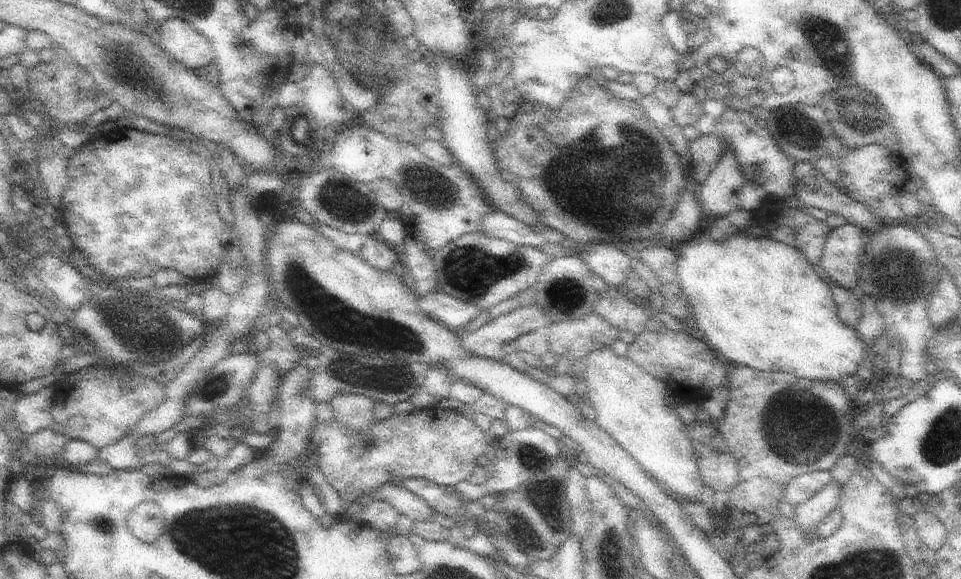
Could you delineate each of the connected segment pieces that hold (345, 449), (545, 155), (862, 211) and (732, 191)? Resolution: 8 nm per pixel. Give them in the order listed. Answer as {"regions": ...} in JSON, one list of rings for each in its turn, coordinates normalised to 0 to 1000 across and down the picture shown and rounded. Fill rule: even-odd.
{"regions":[[[[456,701],[410,715],[398,727],[391,724],[379,743],[362,739],[350,720],[341,729],[328,722],[322,753],[339,829],[362,870],[379,853],[385,855],[399,836],[418,838],[431,824],[475,841],[505,800],[507,758],[508,751],[484,712]]],[[[618,128],[604,133],[599,140],[598,150],[594,155],[594,164],[582,188],[573,188],[554,174],[543,178],[536,193],[535,202],[532,204],[528,226],[524,231],[520,231],[512,249],[517,288],[522,307],[542,330],[542,339],[546,351],[552,361],[559,366],[559,375],[564,385],[590,404],[591,411],[597,411],[601,418],[616,418],[616,415],[658,418],[658,415],[688,408],[692,387],[700,371],[709,328],[714,323],[715,311],[713,301],[710,301],[710,276],[708,276],[707,266],[699,256],[697,244],[690,233],[690,228],[674,200],[674,195],[665,176],[640,168],[638,162],[635,162],[634,155],[622,149],[623,138],[618,138],[618,135],[621,135]]],[[[835,278],[826,285],[825,337],[841,358],[871,366],[882,380],[882,385],[893,389],[899,399],[915,399],[918,392],[909,390],[914,377],[897,351],[891,349],[871,320],[867,320],[845,278]]],[[[758,249],[751,273],[732,318],[725,323],[725,342],[734,370],[753,373],[768,363],[777,307],[766,273],[763,256]]]]}

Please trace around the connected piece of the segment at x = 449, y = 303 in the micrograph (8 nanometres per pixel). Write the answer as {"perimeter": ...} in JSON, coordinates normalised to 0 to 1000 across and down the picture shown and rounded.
{"perimeter":[[[460,503],[450,506],[444,513],[434,511],[434,516],[436,518],[436,530],[443,542],[451,546],[473,573],[485,566],[498,546],[508,544],[508,535],[501,537],[496,528]]]}

